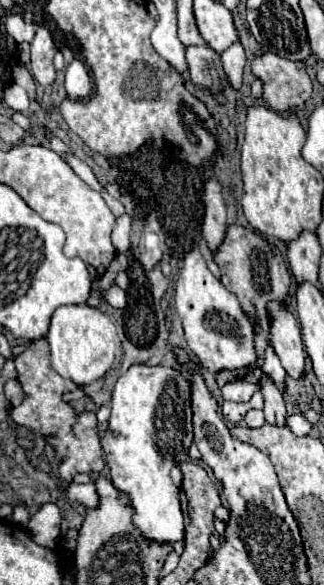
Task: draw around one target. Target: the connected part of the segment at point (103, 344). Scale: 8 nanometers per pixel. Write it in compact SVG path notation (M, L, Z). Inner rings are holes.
M63 305L55 311L49 325L51 365L63 377L77 385L89 385L105 375L115 361L115 325L111 319L87 305Z

